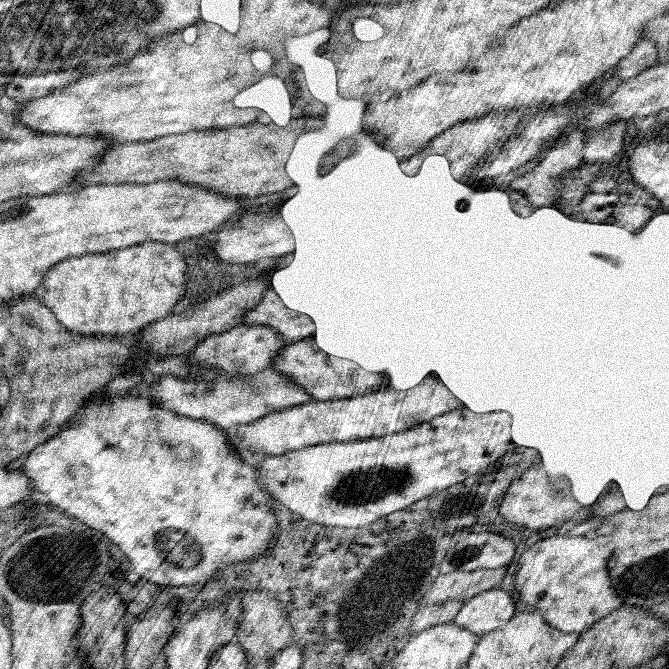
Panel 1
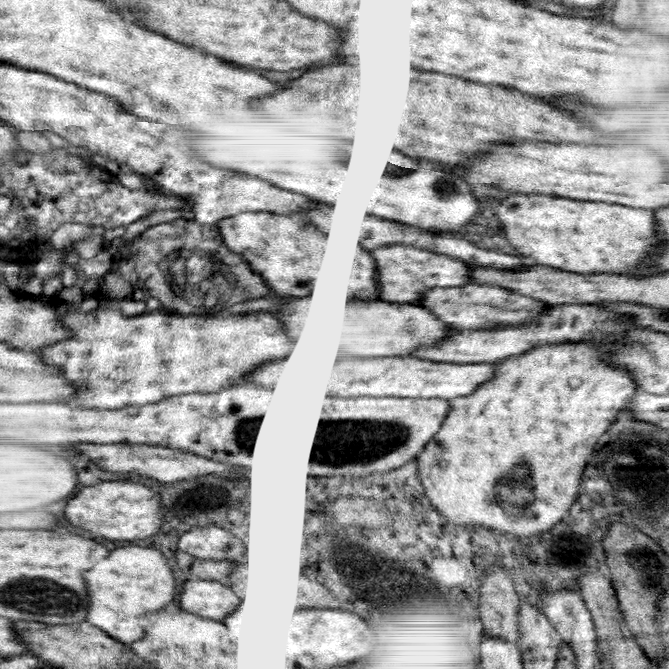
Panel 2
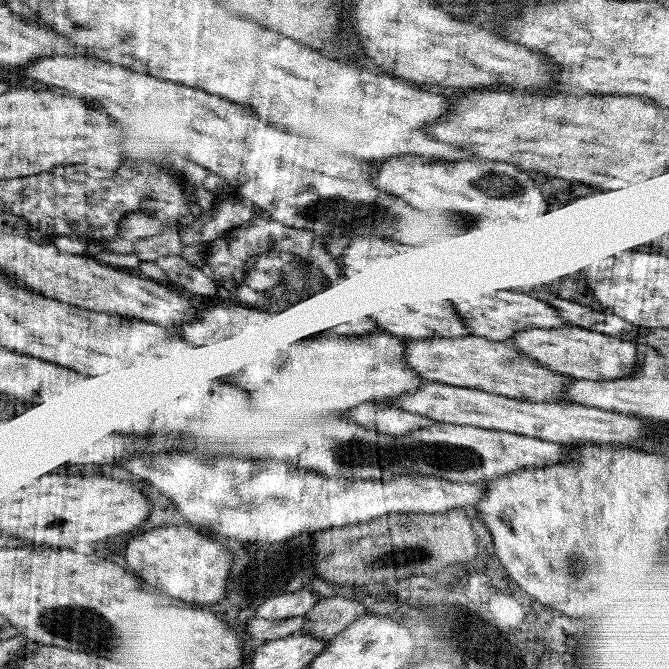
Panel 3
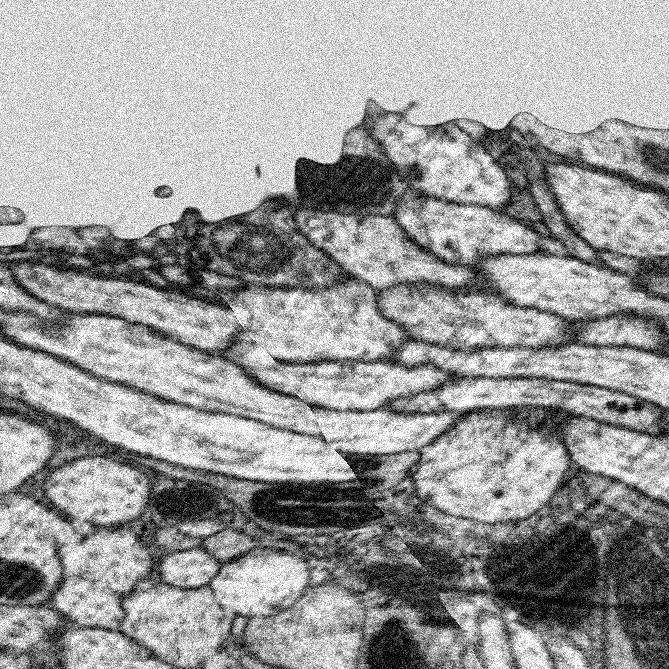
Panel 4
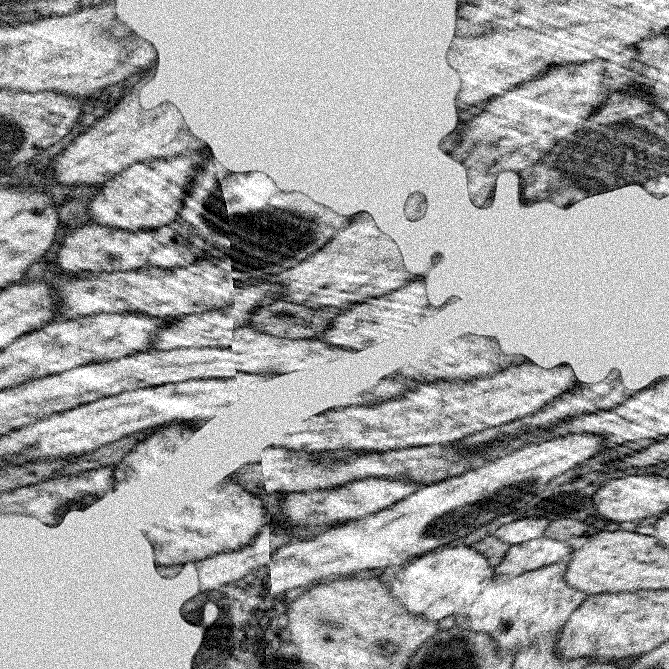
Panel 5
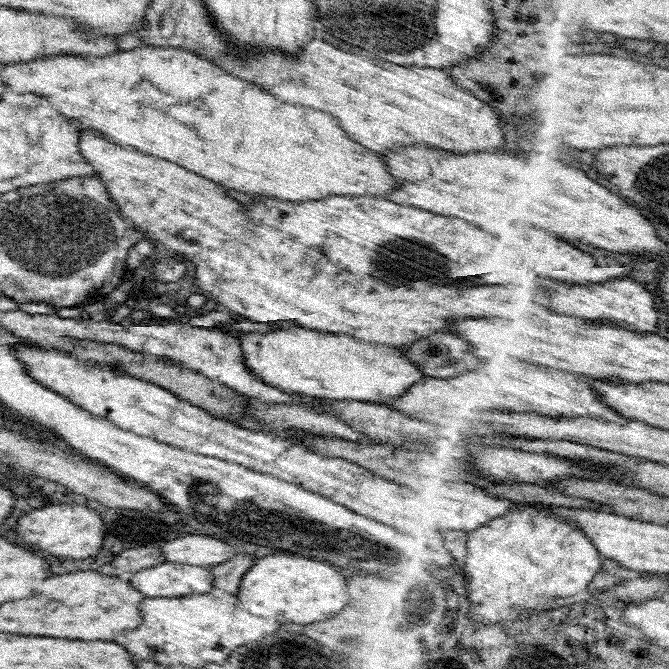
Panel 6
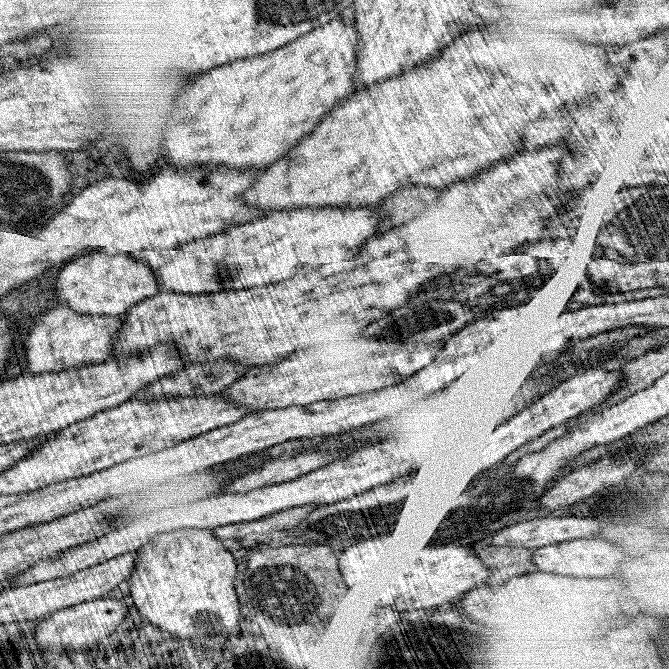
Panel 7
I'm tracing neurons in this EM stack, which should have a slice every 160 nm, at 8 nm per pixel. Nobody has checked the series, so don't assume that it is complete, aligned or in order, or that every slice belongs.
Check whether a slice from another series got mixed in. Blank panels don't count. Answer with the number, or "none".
none

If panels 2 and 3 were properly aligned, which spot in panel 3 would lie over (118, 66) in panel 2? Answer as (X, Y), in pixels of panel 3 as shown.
(253, 75)

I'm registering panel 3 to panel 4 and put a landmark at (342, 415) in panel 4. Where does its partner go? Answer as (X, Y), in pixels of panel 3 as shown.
(392, 462)

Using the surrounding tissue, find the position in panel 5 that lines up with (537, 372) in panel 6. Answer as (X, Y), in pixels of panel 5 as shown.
(159, 326)

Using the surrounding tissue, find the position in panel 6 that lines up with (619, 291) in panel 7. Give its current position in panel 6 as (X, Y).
(72, 302)

